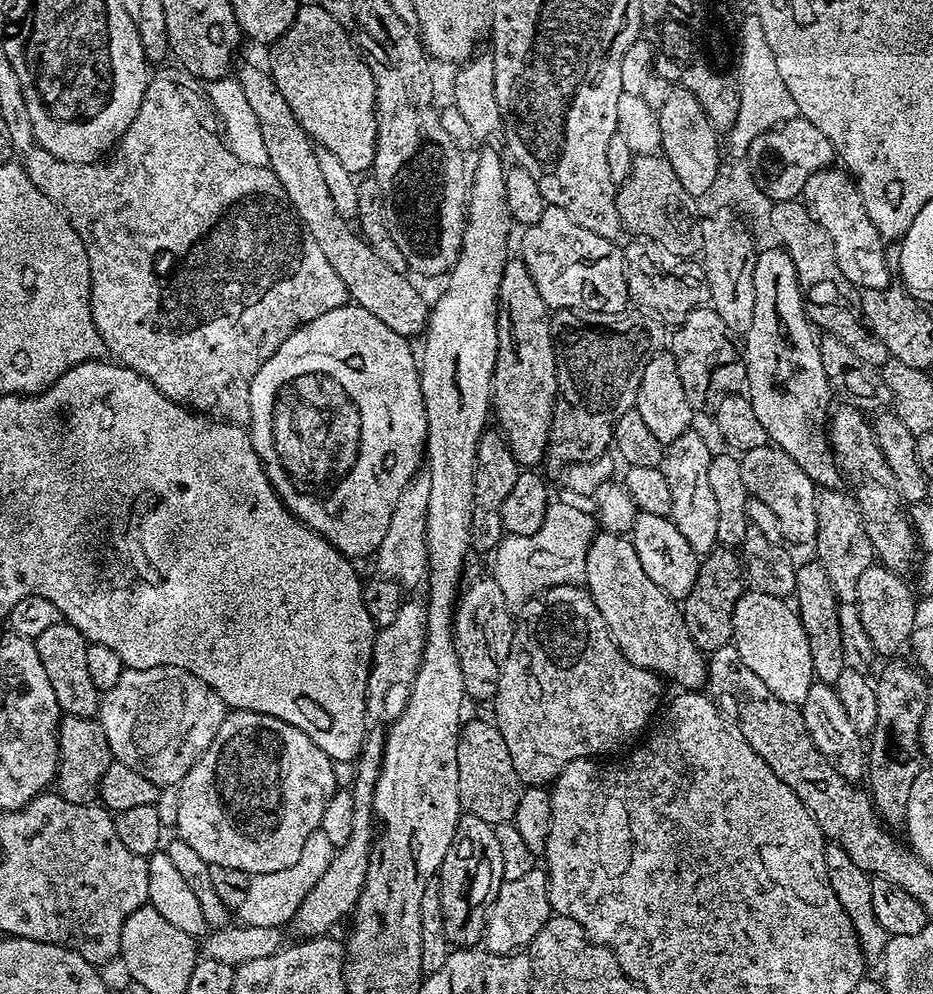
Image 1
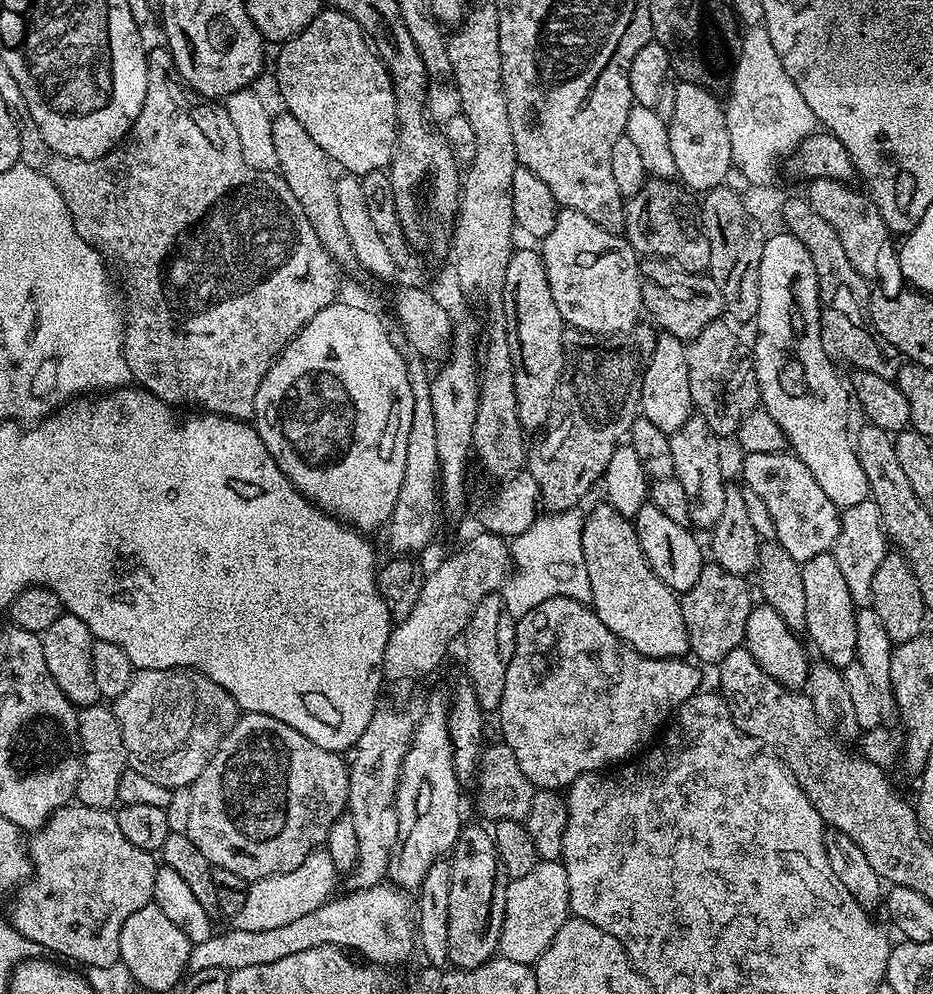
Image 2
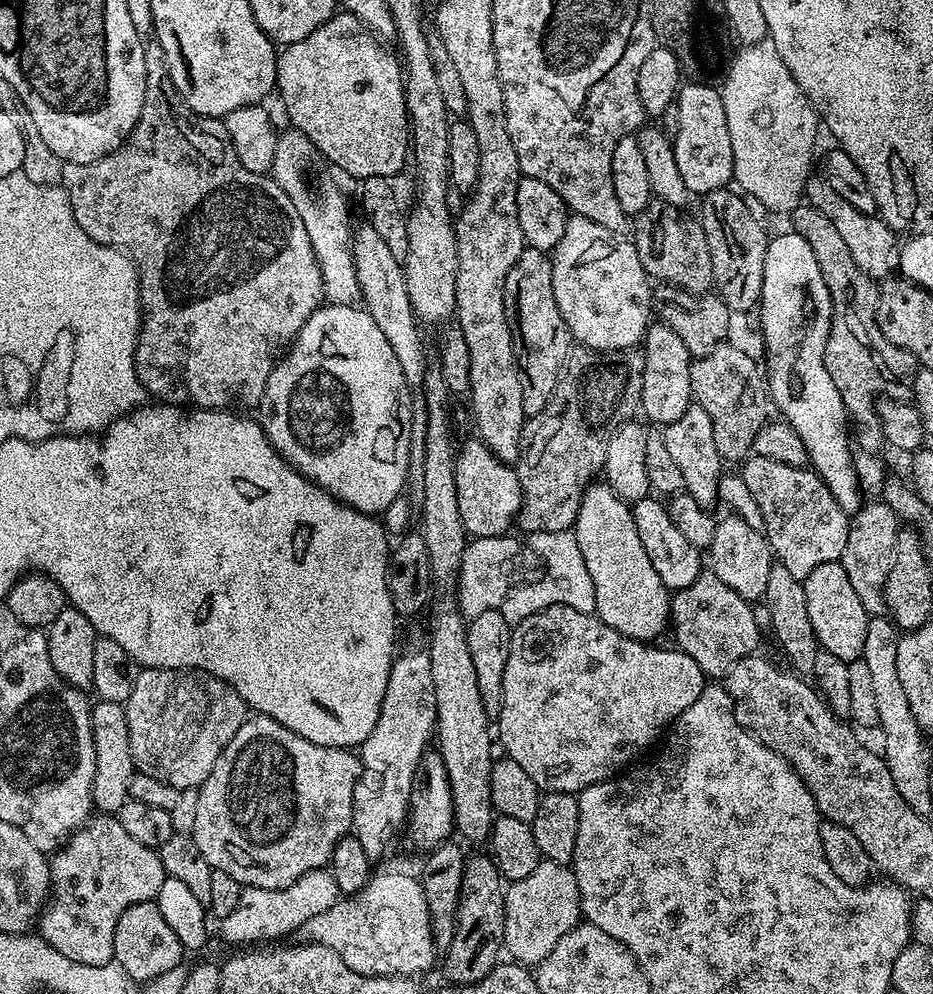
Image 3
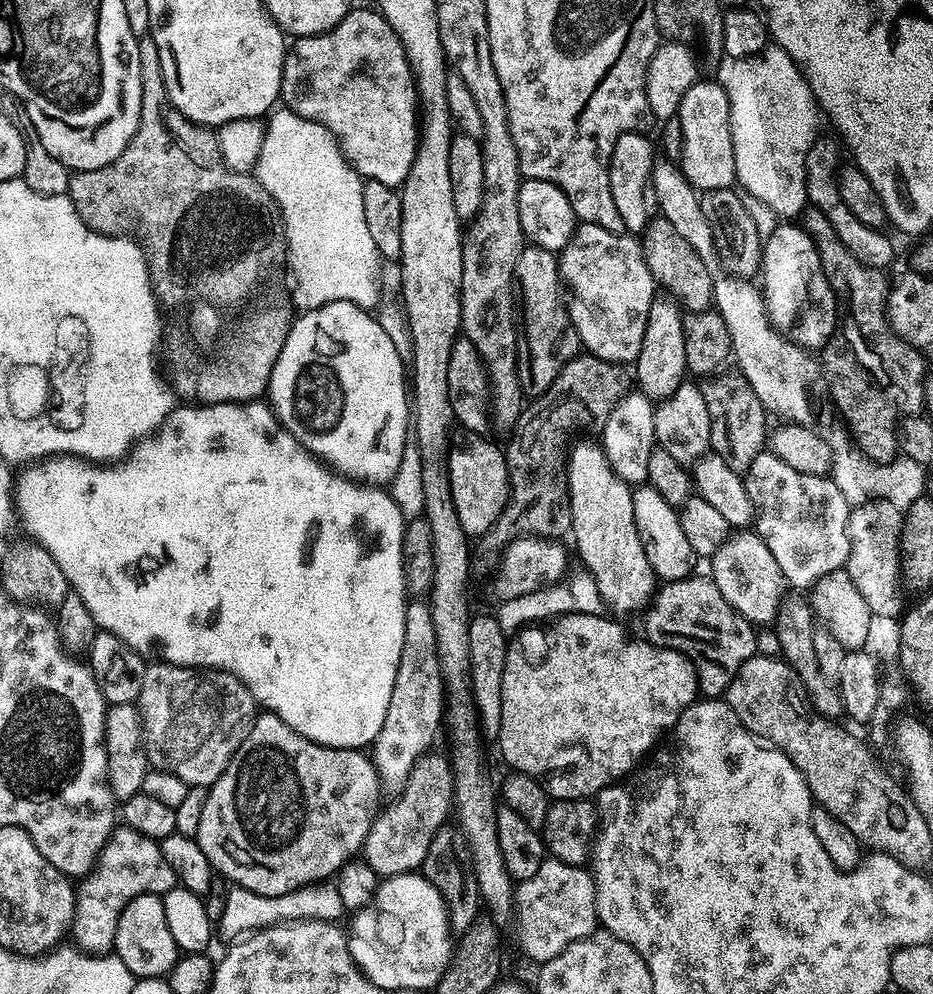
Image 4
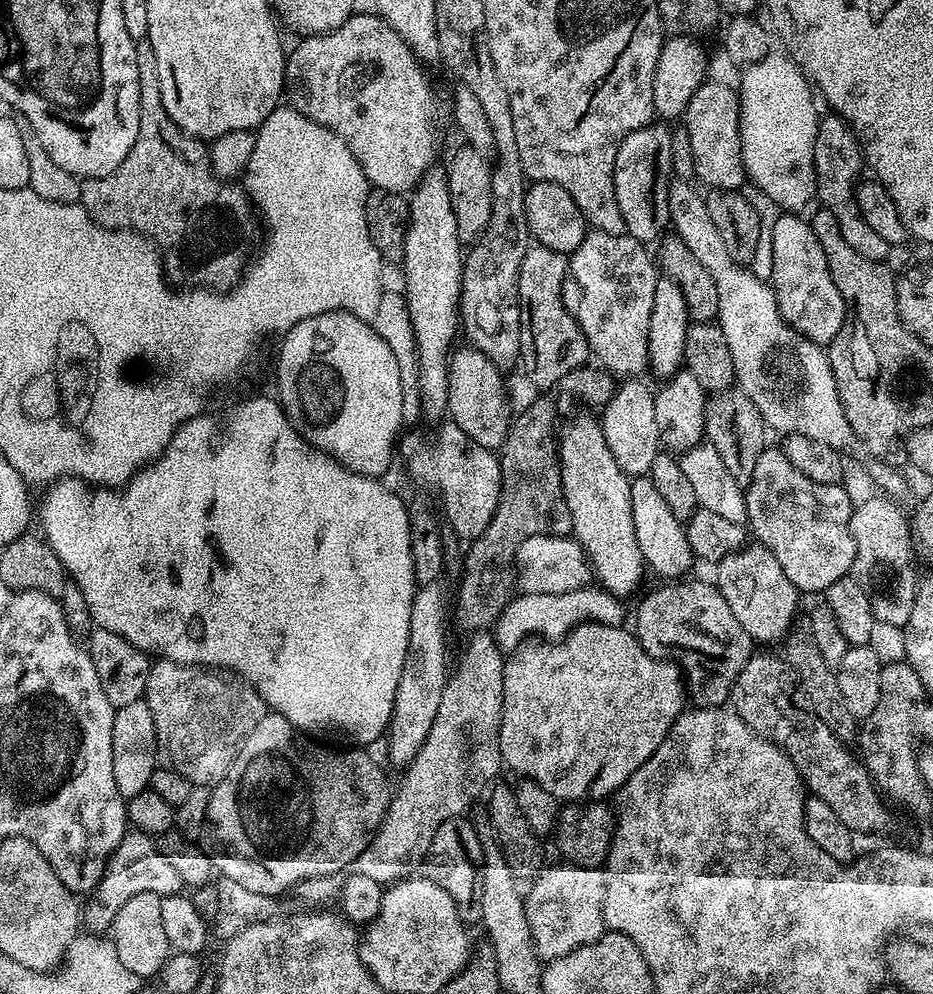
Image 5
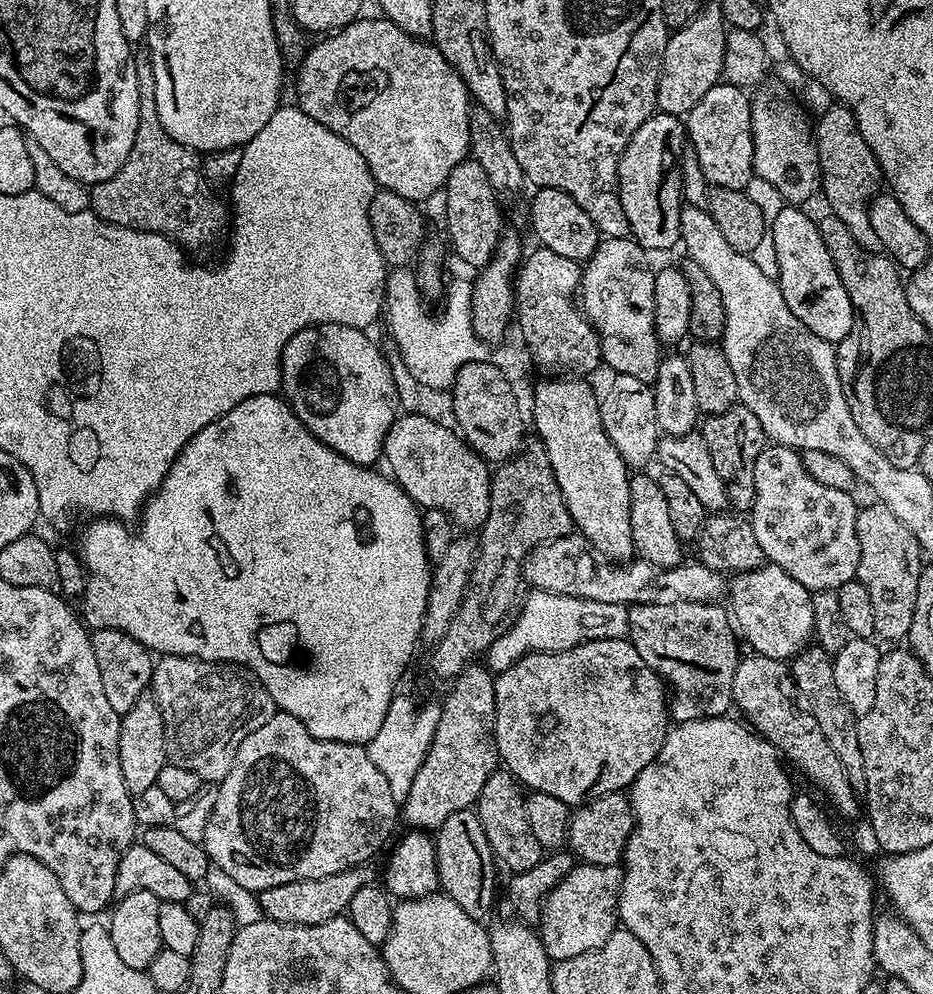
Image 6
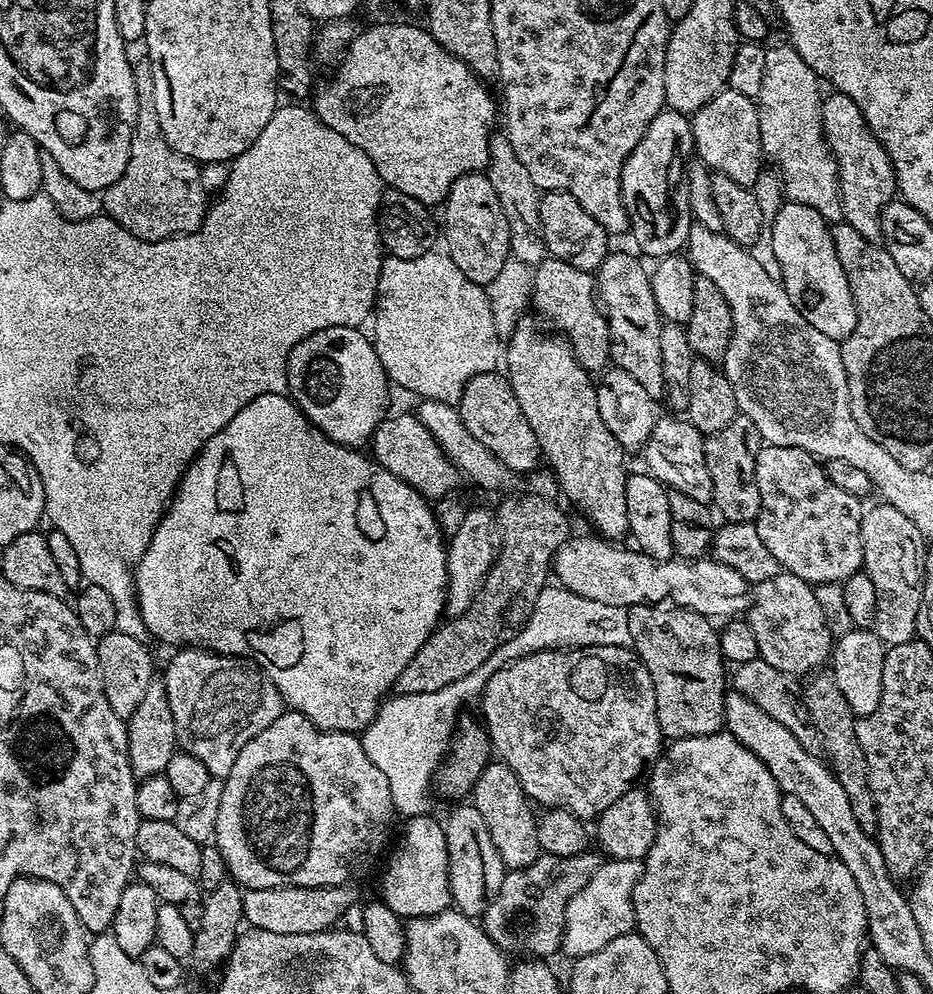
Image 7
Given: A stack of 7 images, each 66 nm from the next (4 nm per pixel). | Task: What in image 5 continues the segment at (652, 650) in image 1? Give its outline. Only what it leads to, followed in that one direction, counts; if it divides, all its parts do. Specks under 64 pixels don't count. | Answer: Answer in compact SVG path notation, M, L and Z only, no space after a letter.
M576 416L564 429L558 432L558 451L560 453L560 473L562 474L562 486L564 487L564 500L570 506L570 514L572 515L572 531L571 535L584 547L588 557L588 563L592 566L595 579L598 581L599 587L603 591L612 593L617 598L625 598L640 584L640 579L646 573L646 565L642 558L642 550L638 548L638 538L634 534L634 514L630 510L630 477L618 466L618 462L614 462L614 454L610 454L610 446L606 446L606 438L604 430L599 419L596 420L592 416Z

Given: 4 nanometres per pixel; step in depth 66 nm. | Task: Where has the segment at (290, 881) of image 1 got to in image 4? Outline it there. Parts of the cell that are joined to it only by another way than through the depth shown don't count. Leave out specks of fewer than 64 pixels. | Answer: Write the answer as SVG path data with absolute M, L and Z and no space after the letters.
M317 882L281 896L263 896L254 894L248 888L232 886L227 889L224 901L226 910L218 921L218 936L224 942L235 942L245 934L259 932L261 928L270 928L274 924L299 922L302 920L339 921L339 916L346 912L342 898L338 898L335 883Z

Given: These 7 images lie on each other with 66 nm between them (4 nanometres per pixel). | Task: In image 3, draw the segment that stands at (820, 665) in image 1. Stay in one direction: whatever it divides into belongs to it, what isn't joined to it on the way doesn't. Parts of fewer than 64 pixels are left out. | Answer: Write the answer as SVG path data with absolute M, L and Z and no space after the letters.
M840 561L822 562L814 566L814 570L803 577L802 583L806 594L806 610L810 614L810 626L814 626L817 645L839 660L851 662L861 659L870 617L850 578L846 578L846 570Z

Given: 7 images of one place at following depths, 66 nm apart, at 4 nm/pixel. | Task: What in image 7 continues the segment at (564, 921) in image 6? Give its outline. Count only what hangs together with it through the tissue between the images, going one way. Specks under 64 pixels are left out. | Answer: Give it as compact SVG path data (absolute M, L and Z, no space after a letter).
M608 858L597 867L596 873L588 879L586 886L574 893L564 907L563 955L579 958L594 954L602 950L606 942L614 942L614 938L633 931L636 919L632 895L634 886L640 881L641 871L642 864L639 860Z

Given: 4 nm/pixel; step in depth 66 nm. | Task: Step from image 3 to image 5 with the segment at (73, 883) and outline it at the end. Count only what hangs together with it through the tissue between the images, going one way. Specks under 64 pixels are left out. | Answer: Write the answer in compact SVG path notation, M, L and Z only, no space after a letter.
M129 830L125 832L122 842L108 857L108 865L104 877L96 891L91 893L92 900L82 912L82 924L89 933L104 934L109 931L122 906L126 906L134 894L158 894L161 898L175 896L181 891L182 885L178 873L174 871L174 862L167 851L159 848L157 841L145 832Z

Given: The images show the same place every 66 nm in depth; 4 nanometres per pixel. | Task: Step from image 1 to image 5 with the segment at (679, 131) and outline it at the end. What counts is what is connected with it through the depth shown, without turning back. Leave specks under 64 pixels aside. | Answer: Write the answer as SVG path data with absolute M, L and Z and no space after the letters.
M706 82L690 98L682 122L690 134L690 150L694 152L695 179L709 184L709 189L743 189L746 175L743 164L743 142L740 140L741 99L724 84Z

